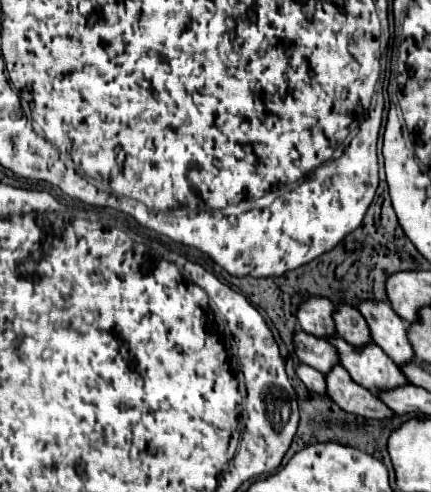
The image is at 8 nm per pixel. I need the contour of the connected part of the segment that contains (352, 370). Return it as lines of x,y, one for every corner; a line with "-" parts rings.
329,337
327,341
337,349
339,363
347,369
353,381
363,385
365,389
375,393
377,389
391,389
407,383
397,363
393,363
375,343
355,347
341,337

